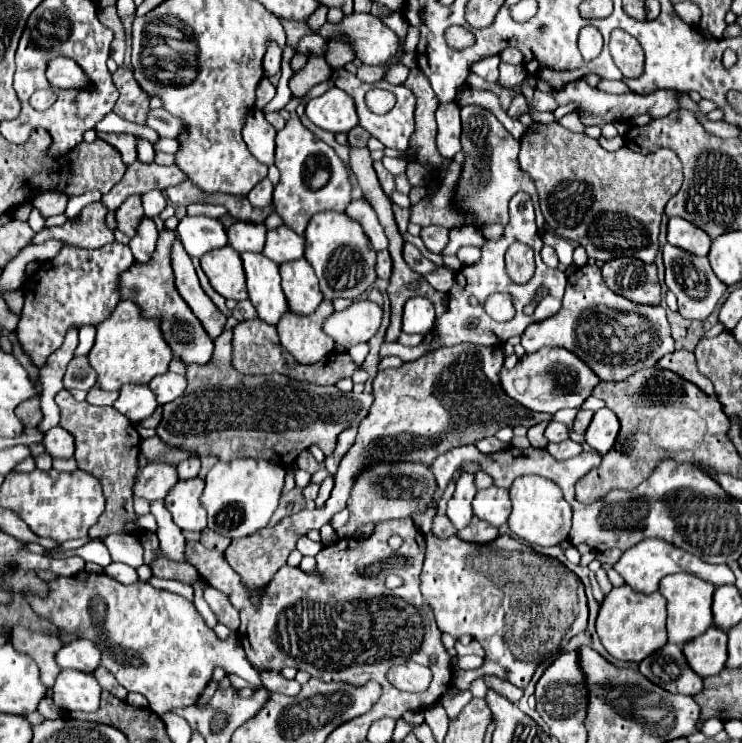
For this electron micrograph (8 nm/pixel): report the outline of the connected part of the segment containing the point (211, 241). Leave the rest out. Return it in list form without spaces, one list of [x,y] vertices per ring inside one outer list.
[[[186,215],[178,227],[176,233],[190,257],[202,257],[204,253],[224,247],[228,243],[226,229],[218,219],[210,217],[190,217]]]

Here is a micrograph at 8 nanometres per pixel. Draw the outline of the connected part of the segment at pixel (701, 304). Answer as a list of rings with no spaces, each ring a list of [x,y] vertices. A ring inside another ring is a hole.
[[[668,243],[664,245],[662,251],[664,251],[664,265],[666,265],[666,285],[678,297],[680,315],[684,319],[698,319],[698,321],[706,319],[716,307],[716,303],[720,301],[720,297],[724,295],[726,285],[714,275],[706,257],[688,255],[686,251]]]

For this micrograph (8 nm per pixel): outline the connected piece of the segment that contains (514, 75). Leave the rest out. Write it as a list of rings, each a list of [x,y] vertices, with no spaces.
[[[500,63],[500,85],[502,87],[514,87],[518,83],[522,83],[526,77],[526,69],[522,65],[506,65]]]

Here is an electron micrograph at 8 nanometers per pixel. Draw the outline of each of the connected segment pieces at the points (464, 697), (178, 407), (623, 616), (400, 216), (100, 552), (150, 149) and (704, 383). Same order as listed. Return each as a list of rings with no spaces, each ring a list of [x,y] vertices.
[[[469,690],[459,691],[454,696],[443,696],[440,699],[449,719],[456,717],[466,703],[469,703],[473,698]]]
[[[222,331],[222,335],[214,339],[216,349],[210,363],[206,363],[206,367],[188,365],[186,391],[178,399],[162,407],[164,413],[160,425],[156,427],[156,435],[164,443],[190,451],[198,457],[216,455],[220,461],[254,457],[254,459],[266,459],[278,463],[280,467],[288,469],[294,465],[296,457],[312,445],[320,447],[326,457],[332,455],[338,443],[338,435],[350,427],[358,427],[372,407],[374,397],[368,393],[342,393],[336,387],[310,385],[310,383],[286,379],[286,375],[278,375],[278,373],[258,375],[258,377],[238,375],[230,367],[230,343],[232,343],[232,331]]]
[[[626,585],[614,587],[600,605],[596,631],[600,643],[614,659],[640,663],[646,659],[646,655],[652,655],[666,645],[666,599],[658,591],[650,595],[638,595]]]
[[[392,203],[392,211],[394,211],[394,217],[396,217],[398,229],[404,233],[406,227],[408,227],[408,215],[410,215],[410,209],[402,209],[402,207],[398,207],[398,205]]]
[[[90,541],[90,543],[86,543],[84,547],[74,549],[74,551],[60,551],[56,557],[68,557],[68,555],[78,555],[78,557],[82,557],[84,561],[98,563],[100,567],[108,567],[108,565],[112,563],[110,553],[108,553],[108,549],[104,547],[102,541]]]
[[[138,137],[137,138],[137,153],[138,160],[143,163],[152,163],[154,161],[155,150],[152,143],[148,140]]]
[[[674,351],[666,357],[662,357],[658,363],[656,363],[660,369],[670,369],[674,373],[678,373],[680,377],[692,381],[694,385],[698,385],[700,389],[704,389],[708,395],[714,397],[714,387],[710,383],[710,379],[706,379],[698,367],[696,367],[696,361],[694,361],[694,353],[690,351]]]

